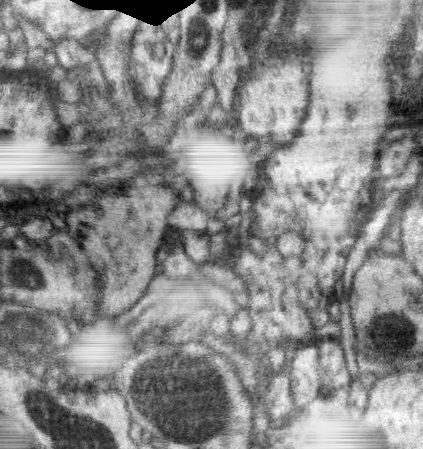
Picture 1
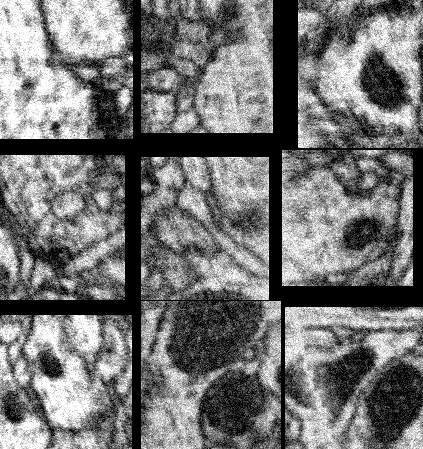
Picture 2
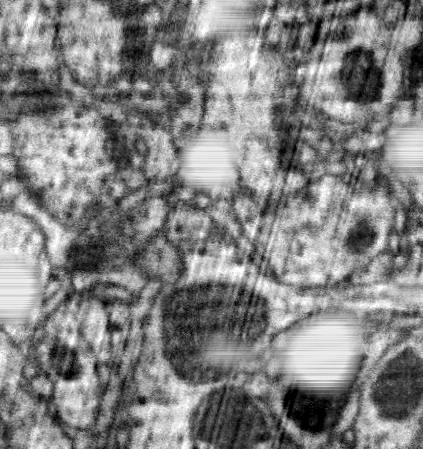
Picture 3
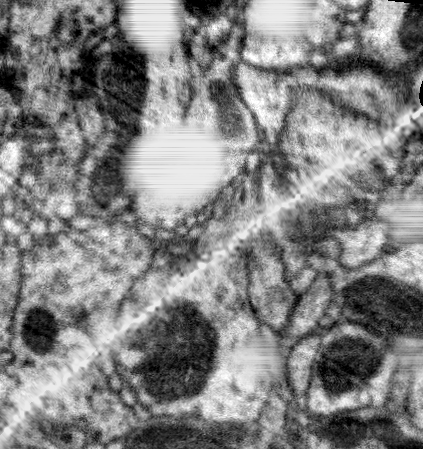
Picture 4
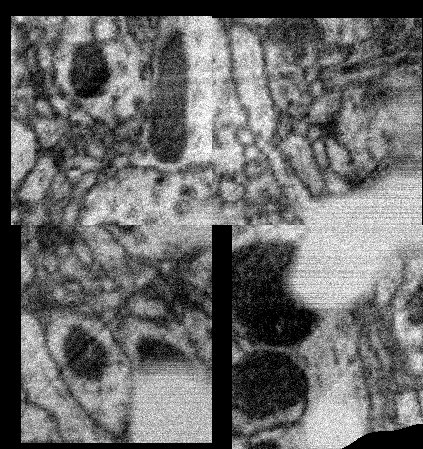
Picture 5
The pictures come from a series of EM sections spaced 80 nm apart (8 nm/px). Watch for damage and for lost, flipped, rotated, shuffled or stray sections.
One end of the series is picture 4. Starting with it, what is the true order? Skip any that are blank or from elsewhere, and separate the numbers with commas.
4, 5, 3, 2, 1

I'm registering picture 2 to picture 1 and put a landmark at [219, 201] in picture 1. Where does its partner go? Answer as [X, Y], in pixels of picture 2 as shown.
[160, 113]

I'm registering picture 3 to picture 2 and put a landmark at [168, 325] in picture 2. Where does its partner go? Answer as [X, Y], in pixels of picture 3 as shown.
[162, 322]

